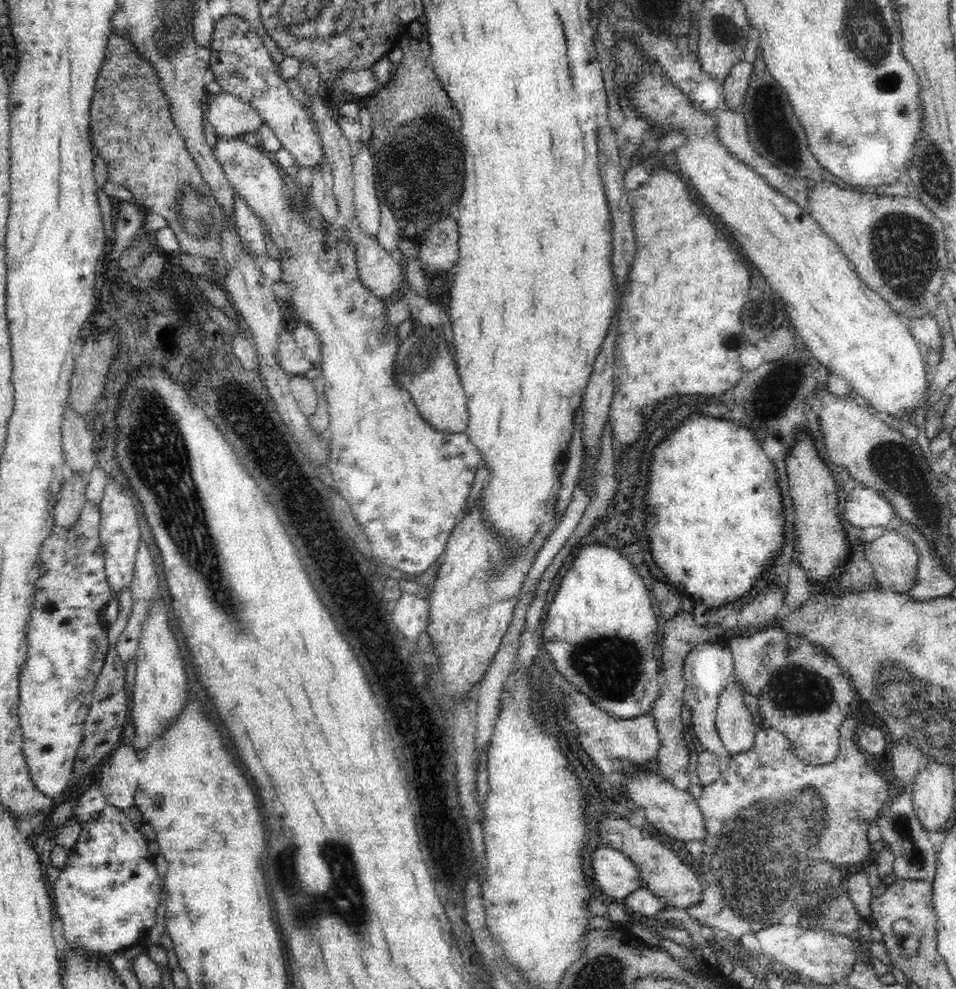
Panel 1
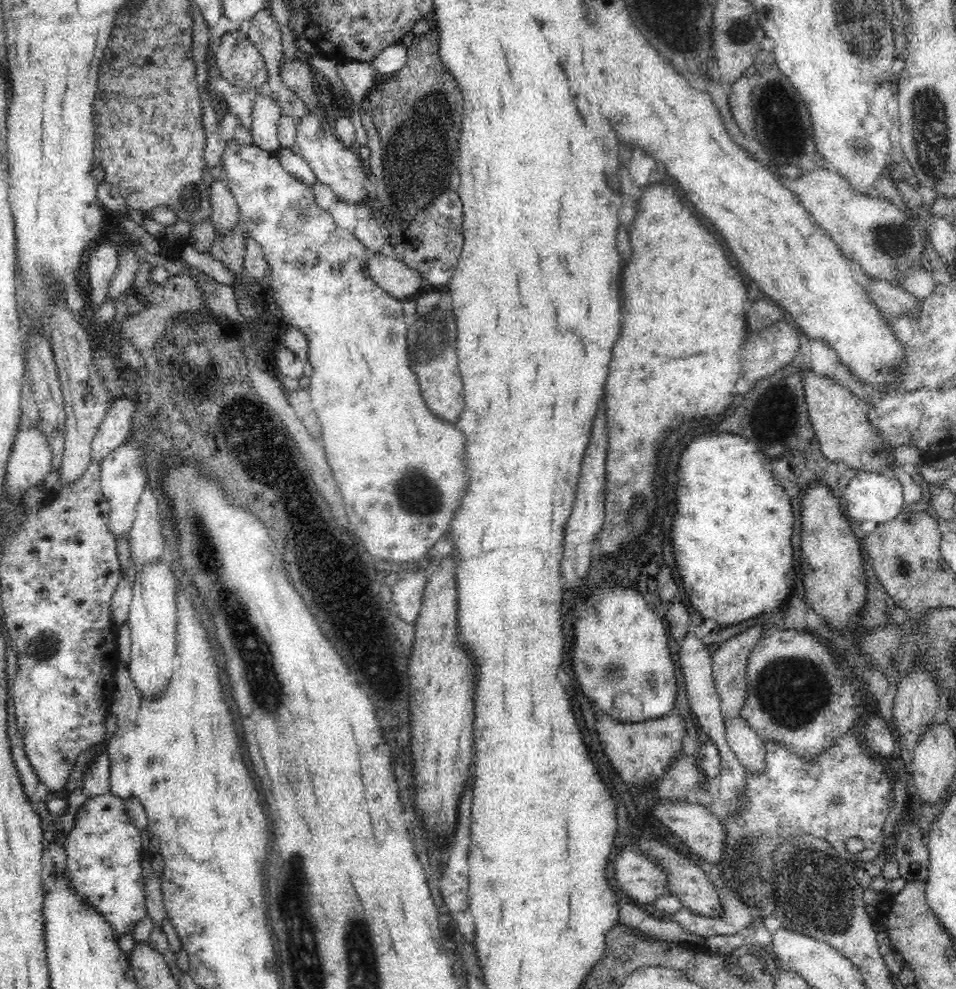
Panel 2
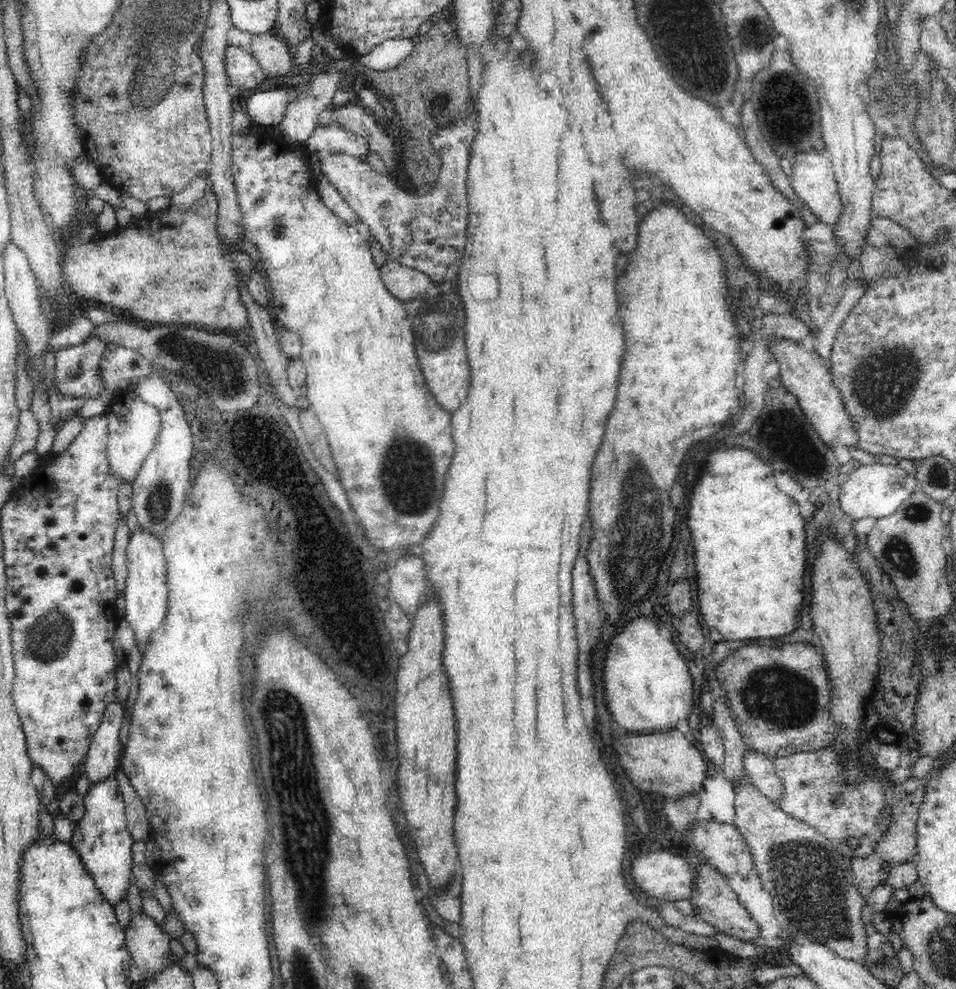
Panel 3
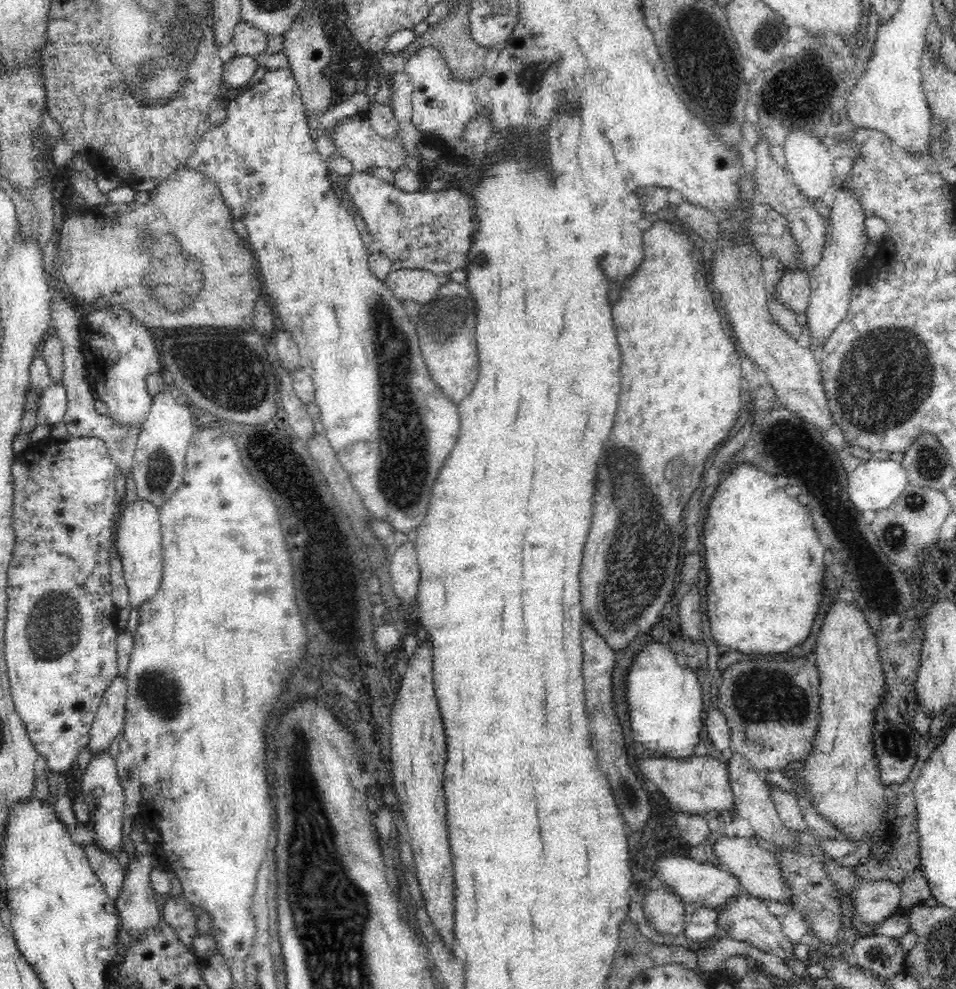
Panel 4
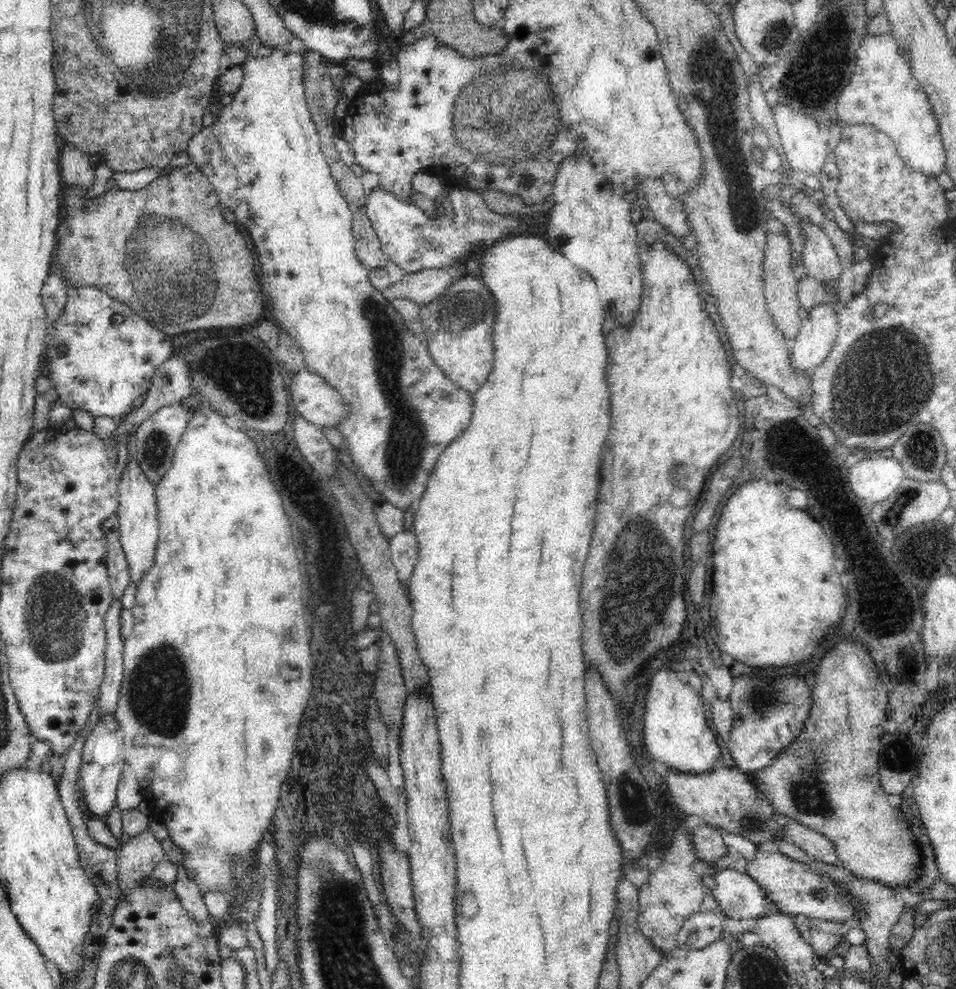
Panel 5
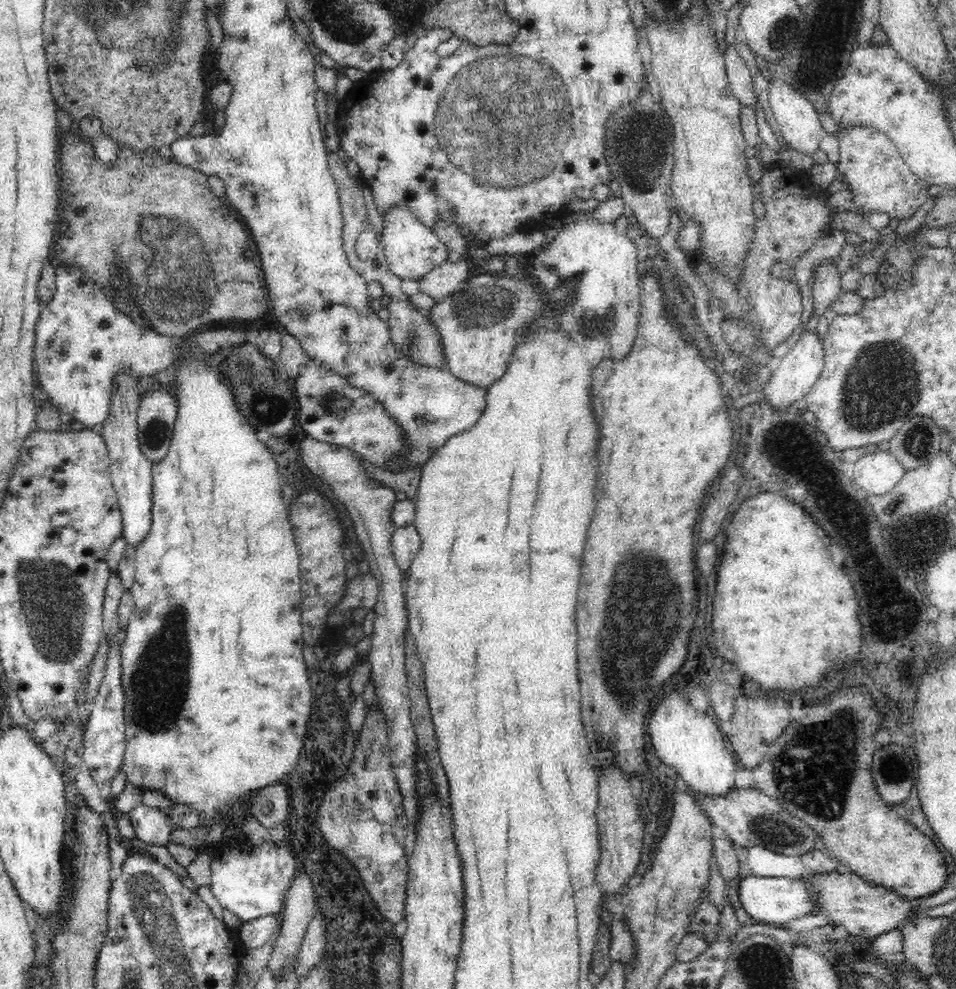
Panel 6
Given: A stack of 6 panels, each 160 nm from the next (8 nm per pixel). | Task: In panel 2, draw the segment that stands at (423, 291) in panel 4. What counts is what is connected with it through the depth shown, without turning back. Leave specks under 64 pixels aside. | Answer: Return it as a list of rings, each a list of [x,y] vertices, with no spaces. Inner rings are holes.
[[[388,251],[371,254],[366,269],[367,274],[380,288],[401,301],[420,292],[426,284],[415,268],[408,267]]]

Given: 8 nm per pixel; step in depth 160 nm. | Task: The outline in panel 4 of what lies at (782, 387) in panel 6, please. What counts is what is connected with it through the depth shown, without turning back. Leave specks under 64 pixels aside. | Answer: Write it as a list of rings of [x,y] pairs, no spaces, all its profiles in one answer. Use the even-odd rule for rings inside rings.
[[[835,156],[834,157],[834,164],[833,164],[833,194],[829,200],[829,221],[827,221],[827,229],[826,229],[826,240],[824,243],[824,250],[822,253],[822,260],[820,260],[820,264],[818,266],[814,267],[812,271],[809,272],[810,277],[810,284],[811,284],[811,297],[809,300],[808,308],[806,309],[806,316],[807,316],[807,322],[810,322],[808,324],[808,328],[810,328],[810,336],[812,336],[812,344],[809,344],[808,347],[811,348],[811,346],[816,346],[816,344],[823,345],[827,342],[829,339],[829,336],[833,334],[835,331],[835,328],[839,325],[839,322],[846,316],[847,310],[849,309],[850,304],[850,292],[852,292],[852,286],[855,286],[854,279],[852,279],[852,276],[854,276],[854,268],[858,266],[858,263],[860,262],[860,258],[870,256],[873,247],[871,247],[871,242],[868,238],[868,235],[866,234],[866,225],[864,225],[864,220],[866,220],[867,216],[864,215],[864,211],[860,208],[860,203],[857,202],[857,196],[856,194],[850,194],[848,190],[846,190],[844,184],[845,184],[845,177],[848,176],[849,169],[852,168],[852,157],[850,156]]]

